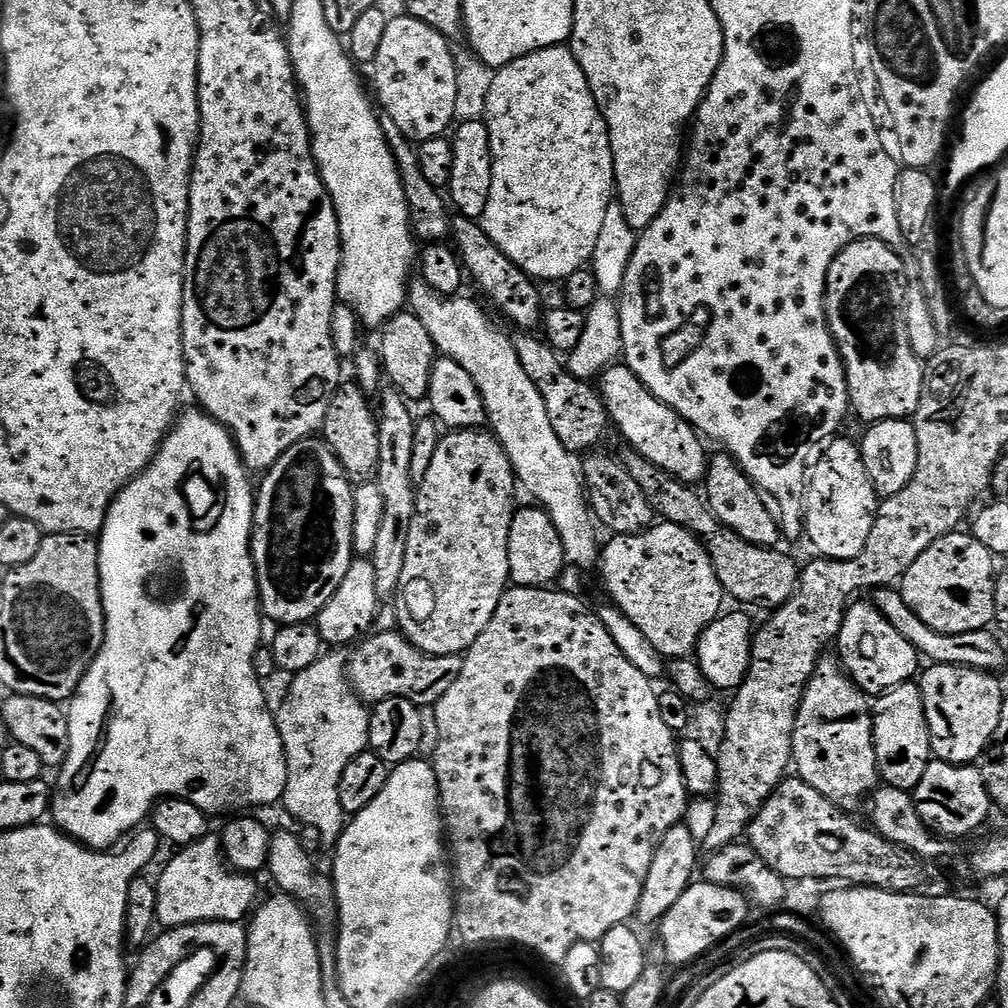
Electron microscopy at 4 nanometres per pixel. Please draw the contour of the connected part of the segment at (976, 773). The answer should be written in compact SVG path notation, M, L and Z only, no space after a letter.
M933 759L926 774L922 774L922 782L918 782L910 795L924 825L944 838L968 836L978 831L987 822L988 815L994 812L988 783L976 766L947 764L944 760Z

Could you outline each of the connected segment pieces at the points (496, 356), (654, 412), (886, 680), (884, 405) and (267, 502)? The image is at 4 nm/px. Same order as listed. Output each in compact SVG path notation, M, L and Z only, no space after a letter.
M416 283L408 290L410 310L418 322L426 326L430 338L434 338L437 353L458 362L458 366L474 378L474 386L478 386L486 406L490 431L510 458L519 487L523 491L525 488L554 522L558 538L562 538L565 561L571 567L573 564L576 568L595 569L602 544L596 541L598 524L588 506L581 469L577 461L576 464L572 461L575 460L573 453L558 442L558 434L554 434L546 414L546 402L542 402L538 386L534 386L526 370L522 370L522 362L518 362L509 333L499 332L474 301L440 296L429 284Z
M623 362L612 364L598 378L598 391L606 406L611 427L620 431L627 447L648 459L681 483L696 486L705 479L709 457L704 456L705 441L670 406L666 406Z
M849 603L838 637L838 656L848 675L867 694L883 694L891 688L897 688L899 684L909 683L917 675L918 653L915 646L906 642L898 630L894 630L892 623L877 610L875 603L856 603Z
M880 240L847 244L828 271L824 312L844 363L851 411L865 422L911 417L922 398L925 365L910 346L904 313L907 293L899 254Z
M309 438L298 442L274 462L274 466L263 473L261 484L258 484L258 491L255 493L256 513L252 519L252 561L256 567L256 581L260 591L260 607L263 615L269 621L277 620L277 625L303 624L315 621L316 615L334 598L338 586L342 586L342 578L346 578L346 570L350 570L354 553L352 551L352 539L354 538L354 498L352 497L354 485L348 475L342 470L338 458L330 450L330 446L322 438Z

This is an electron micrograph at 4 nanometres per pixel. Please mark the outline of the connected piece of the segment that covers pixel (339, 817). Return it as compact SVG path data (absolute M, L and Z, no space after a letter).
M328 650L314 666L306 666L306 670L295 673L291 677L292 685L288 688L288 697L284 700L280 712L275 713L276 728L282 738L282 746L286 754L288 781L284 791L282 807L296 820L301 820L304 828L313 828L321 832L323 839L329 842L339 840L346 827L346 814L342 810L342 802L338 798L338 786L342 782L342 770L350 766L350 762L358 754L368 748L370 734L370 708L365 701L356 695L349 676L350 660L340 650Z

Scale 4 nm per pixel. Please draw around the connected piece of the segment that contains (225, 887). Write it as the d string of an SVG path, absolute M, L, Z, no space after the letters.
M210 832L198 842L185 845L177 851L166 870L157 877L157 923L166 930L206 921L241 923L257 903L258 888L253 880L253 877L229 868L223 856L221 837Z

